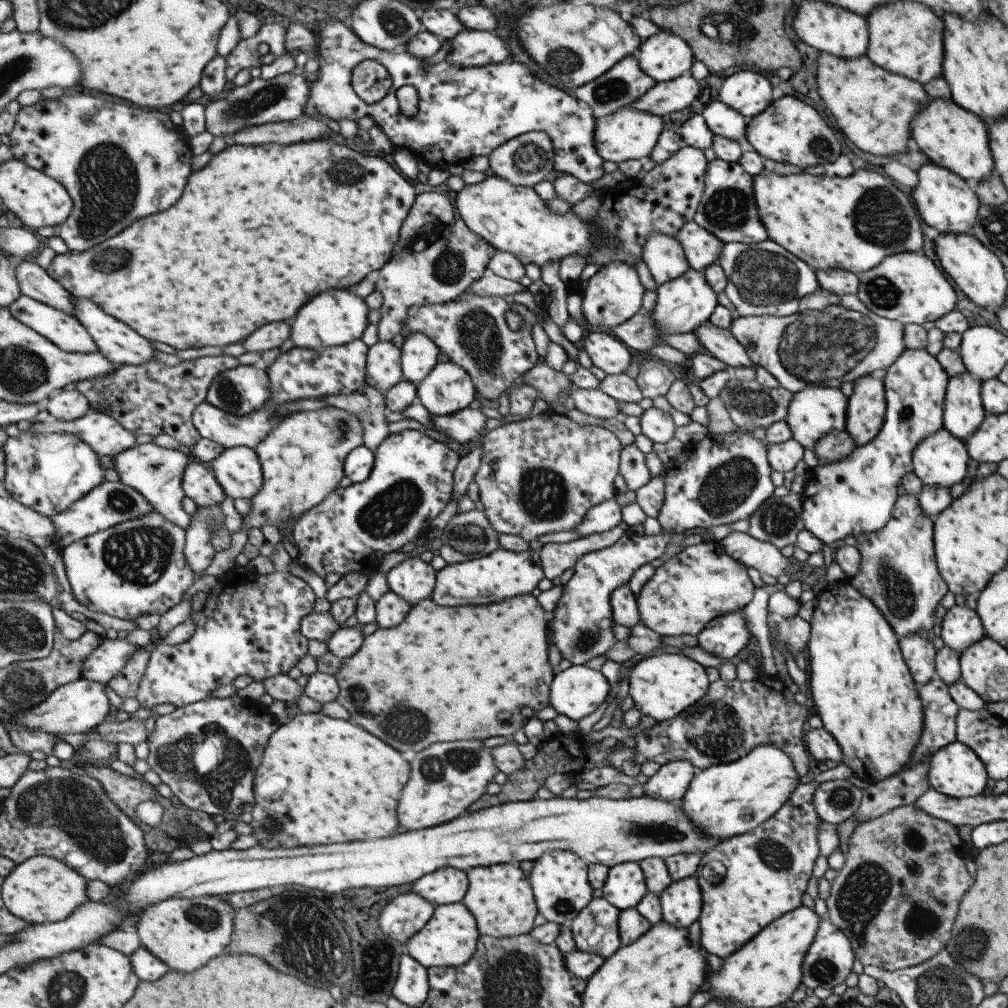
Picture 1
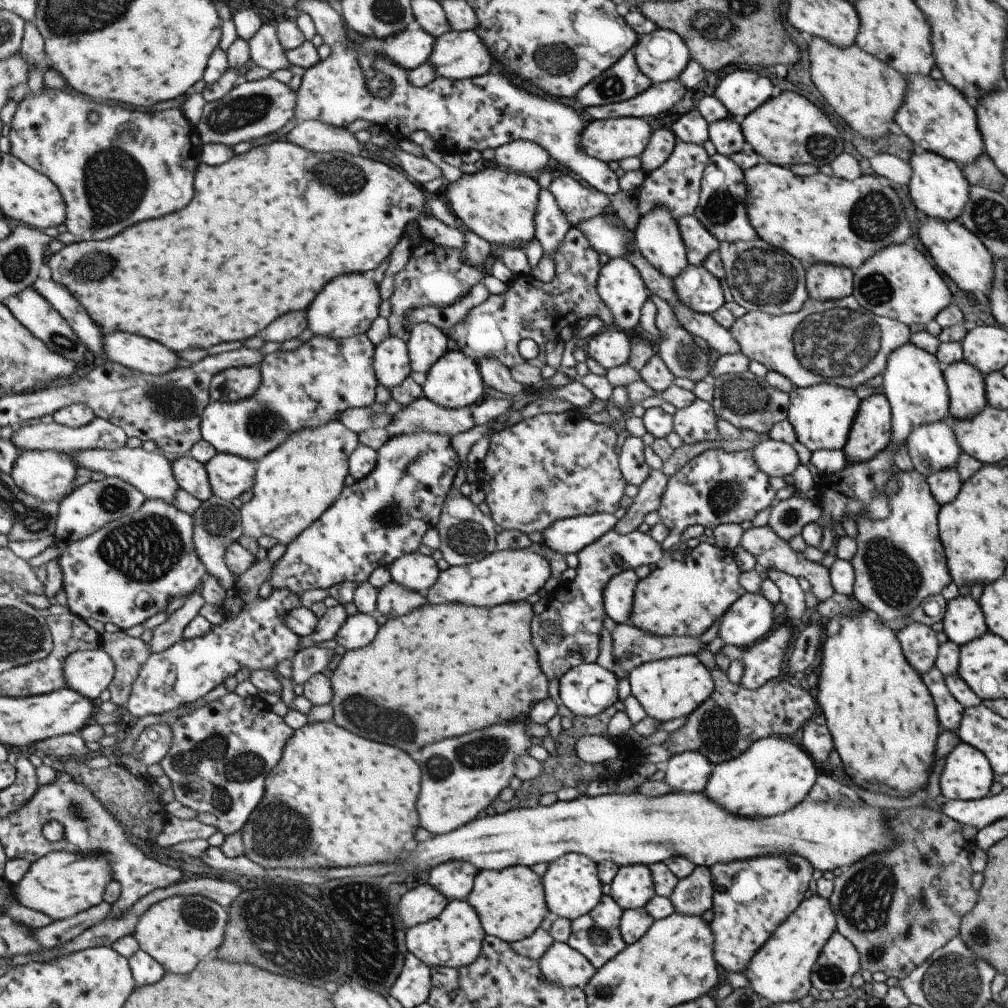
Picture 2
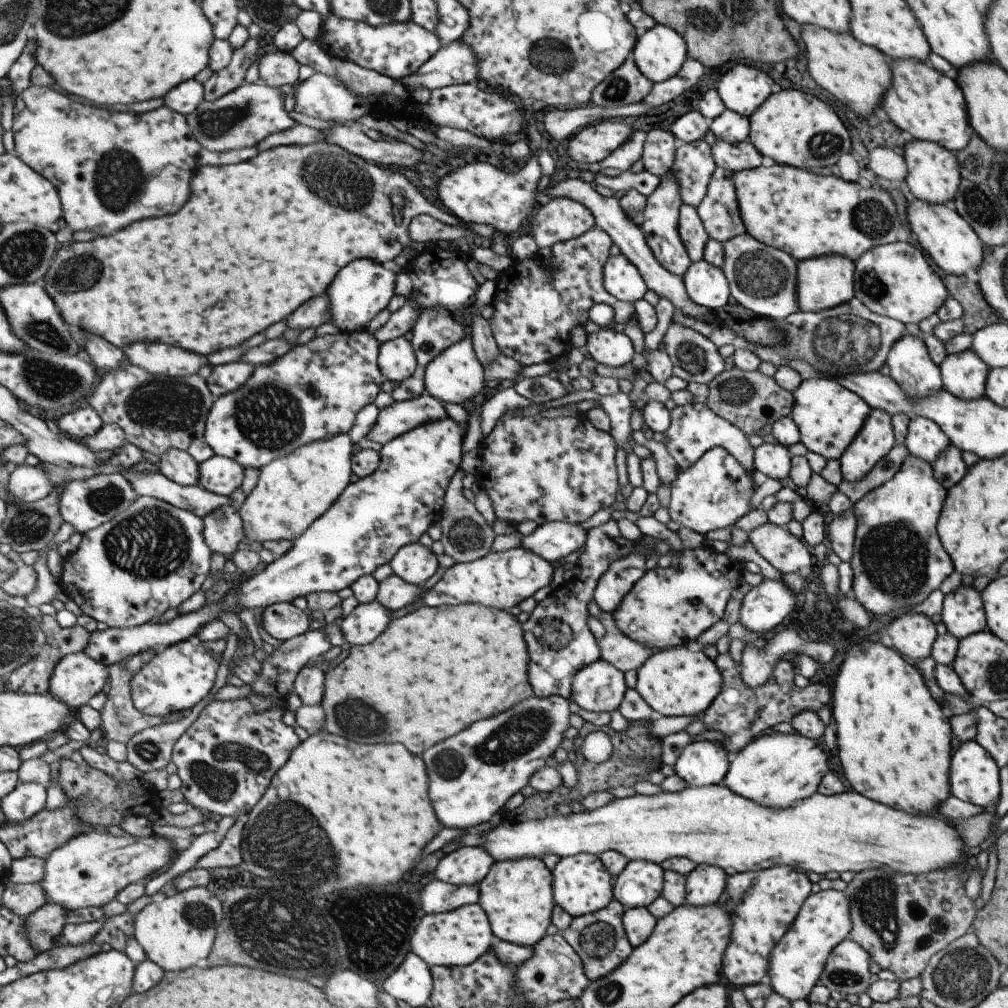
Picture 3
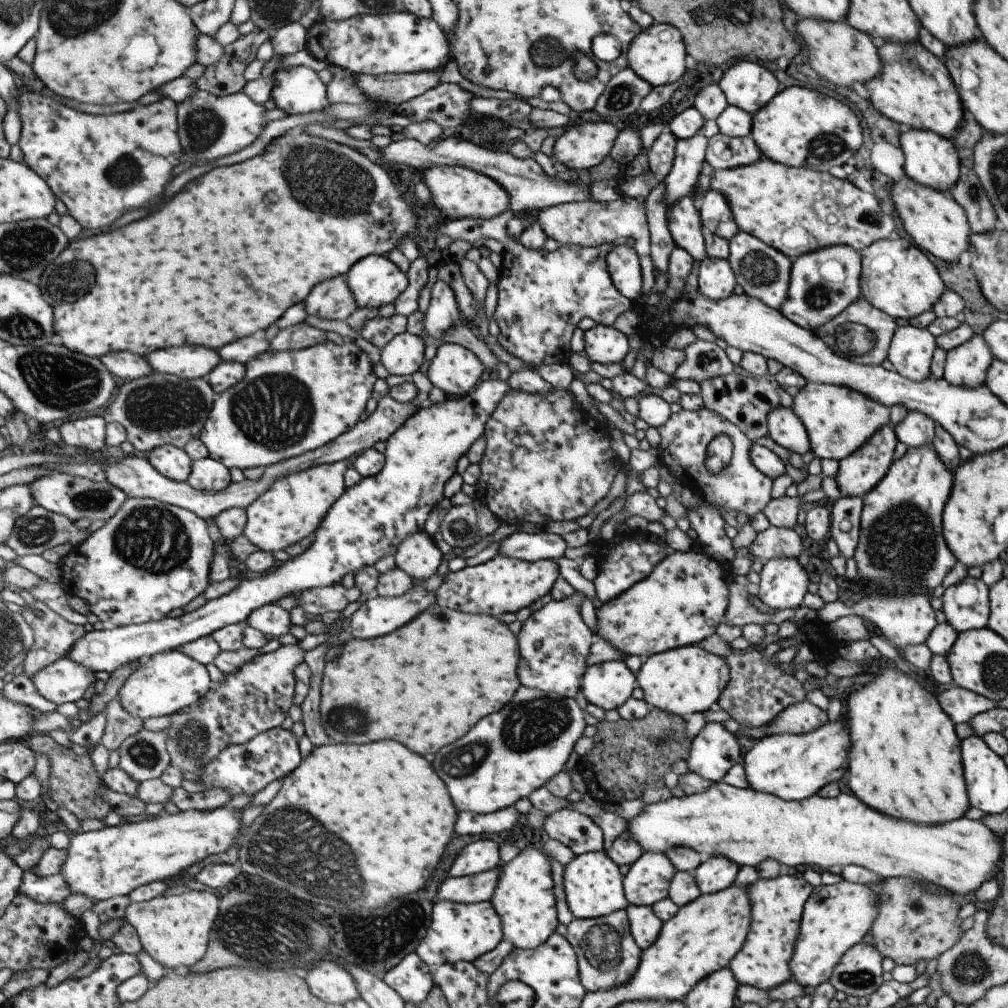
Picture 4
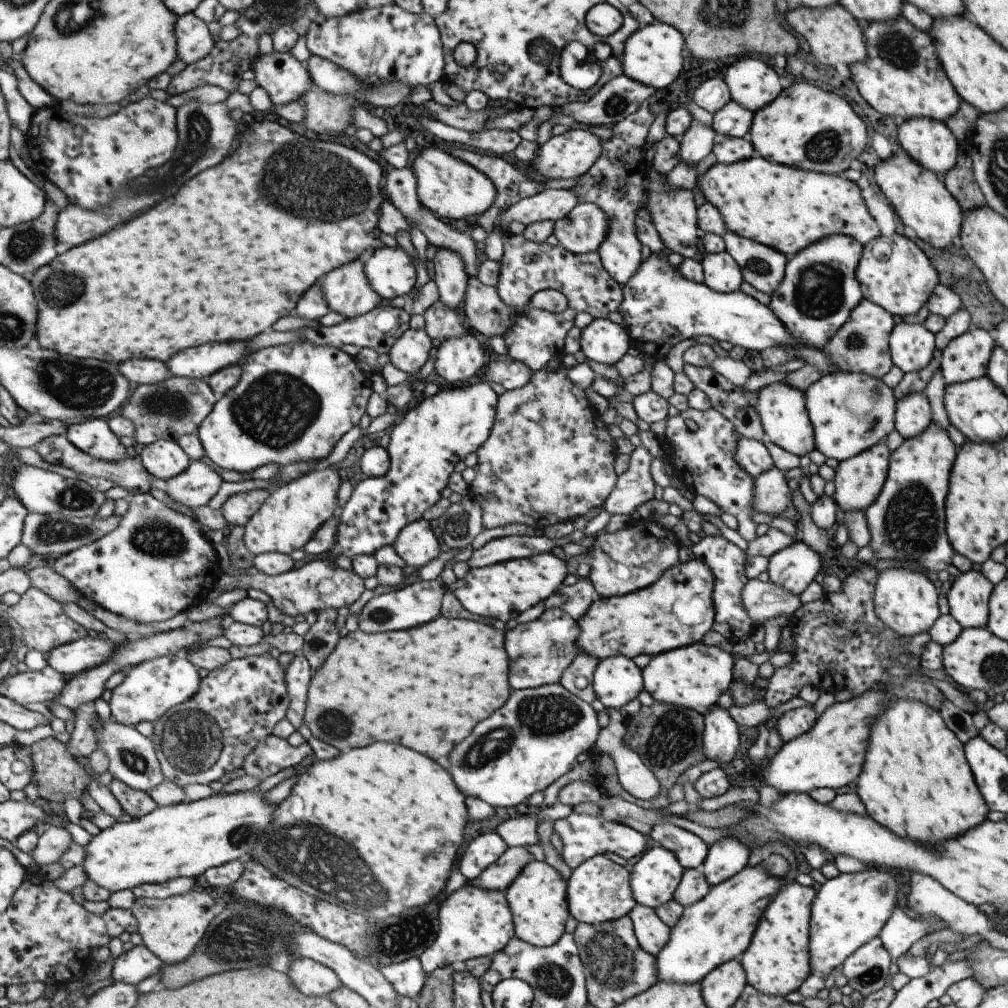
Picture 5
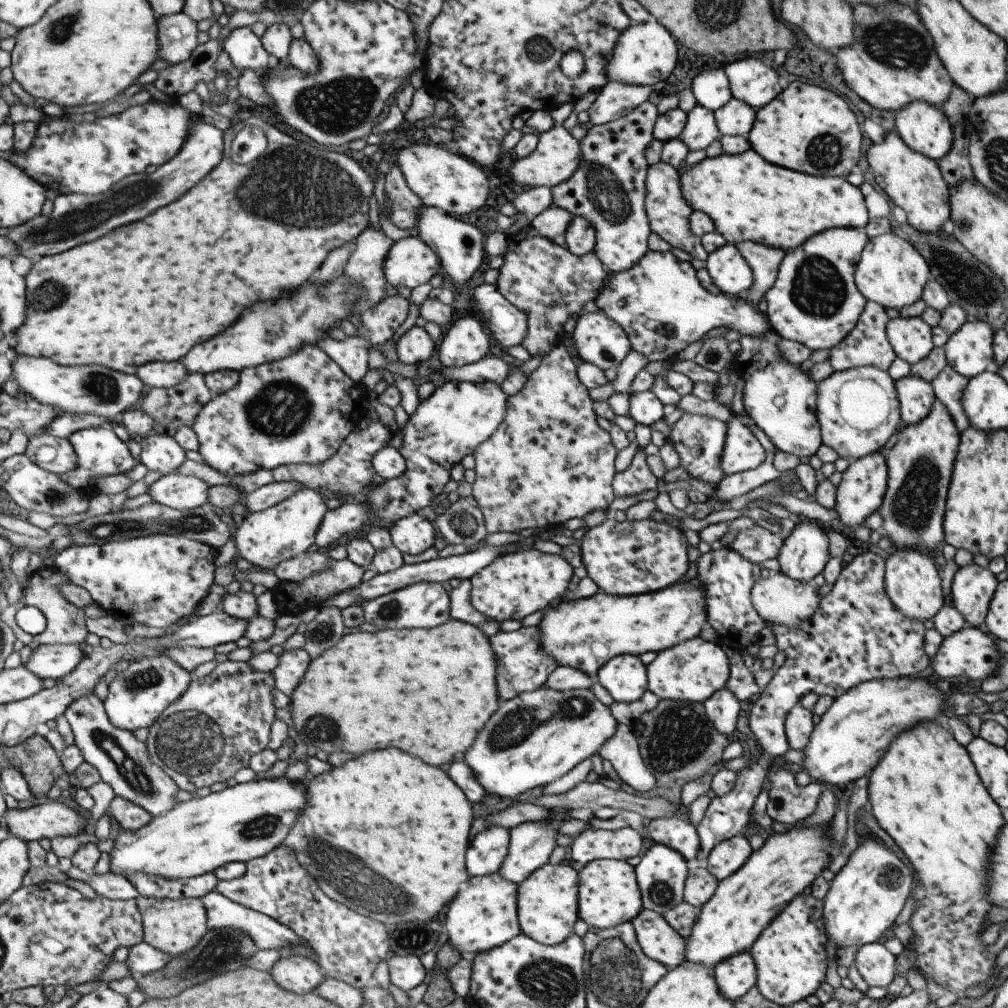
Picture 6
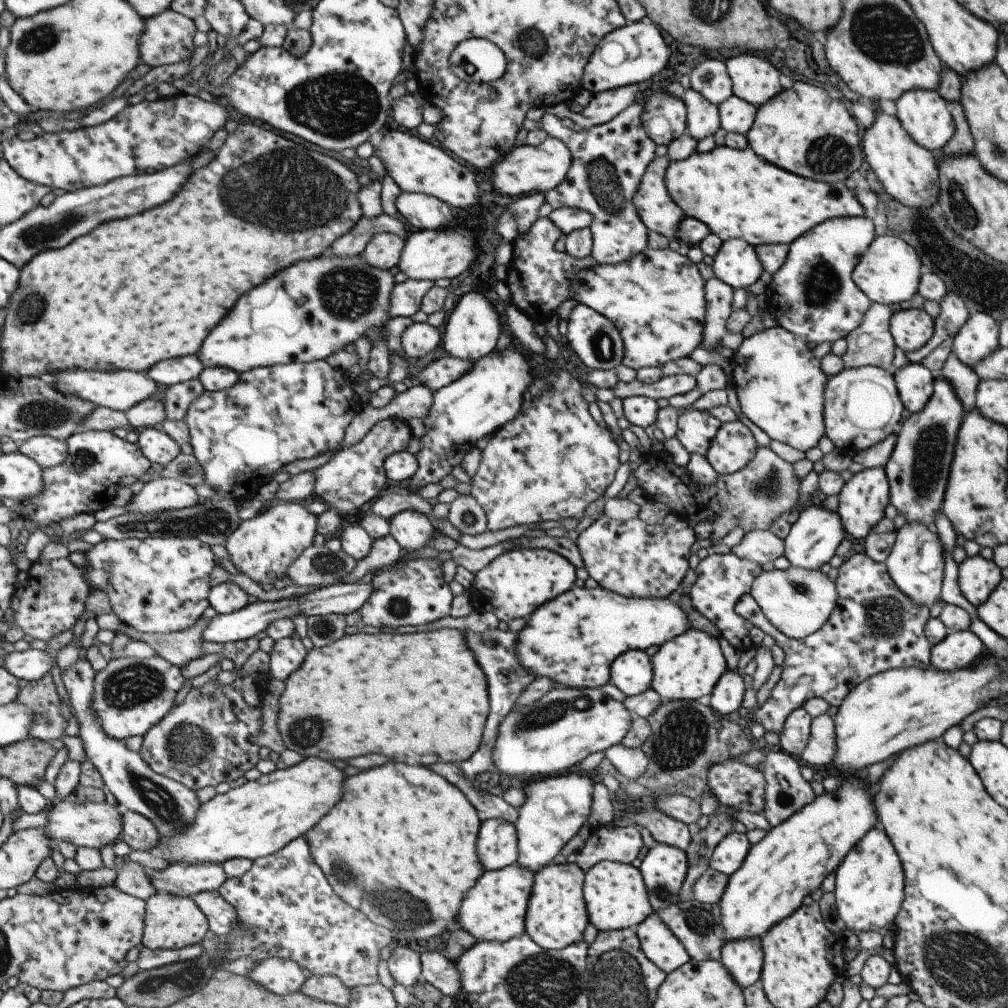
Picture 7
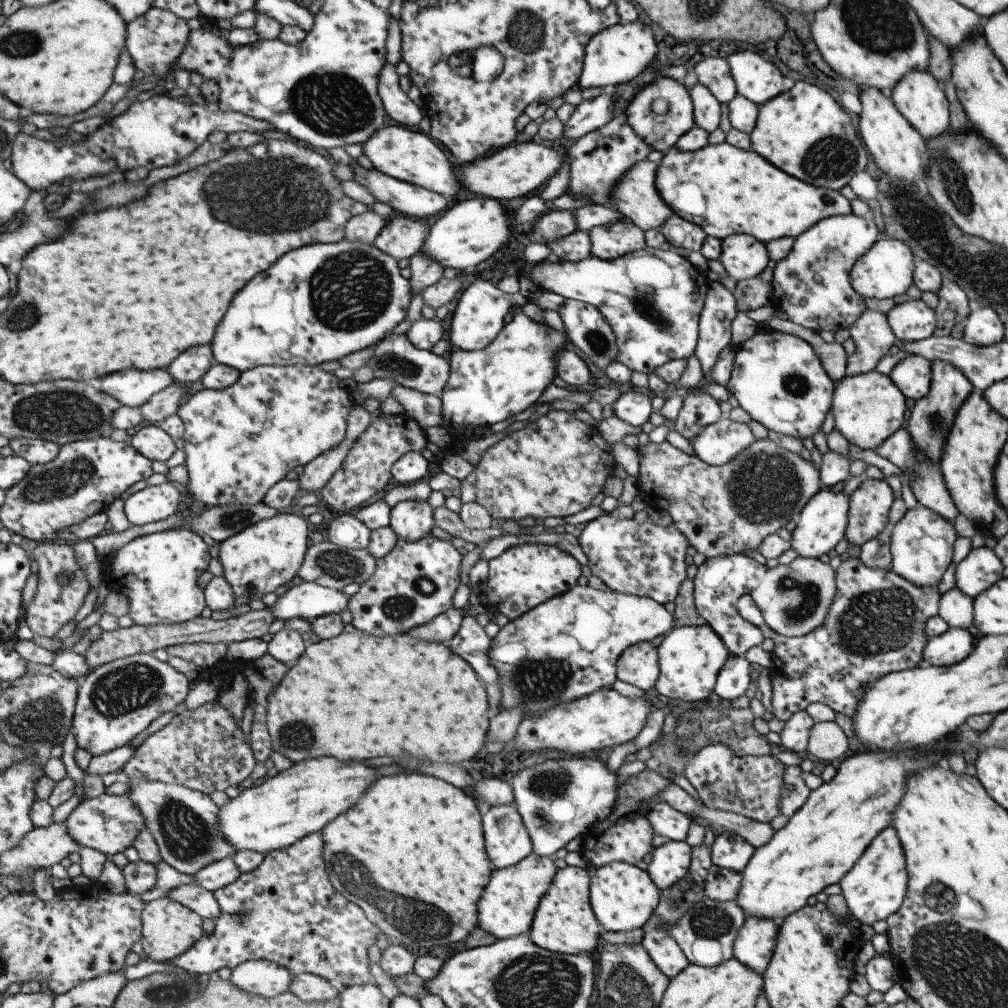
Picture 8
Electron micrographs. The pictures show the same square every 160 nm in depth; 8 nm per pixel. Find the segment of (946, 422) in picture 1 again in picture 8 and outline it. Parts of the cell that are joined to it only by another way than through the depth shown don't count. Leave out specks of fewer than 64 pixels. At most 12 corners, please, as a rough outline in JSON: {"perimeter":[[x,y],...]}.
{"perimeter":[[991,308],[970,311],[962,339],[987,346],[1003,340],[1004,326]]}

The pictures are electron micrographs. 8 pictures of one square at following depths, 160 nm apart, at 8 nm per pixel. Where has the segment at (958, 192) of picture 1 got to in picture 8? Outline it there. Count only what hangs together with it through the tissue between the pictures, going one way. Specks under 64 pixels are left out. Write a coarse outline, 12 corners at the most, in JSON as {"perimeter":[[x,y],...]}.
{"perimeter":[[927,69],[888,95],[923,140],[949,127],[948,101]]}

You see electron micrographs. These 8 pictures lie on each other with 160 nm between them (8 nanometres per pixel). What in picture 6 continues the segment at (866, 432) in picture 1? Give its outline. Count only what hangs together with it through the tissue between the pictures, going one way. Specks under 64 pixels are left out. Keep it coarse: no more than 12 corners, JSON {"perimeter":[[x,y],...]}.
{"perimeter":[[850,461],[832,508],[851,530],[881,506],[886,462]]}

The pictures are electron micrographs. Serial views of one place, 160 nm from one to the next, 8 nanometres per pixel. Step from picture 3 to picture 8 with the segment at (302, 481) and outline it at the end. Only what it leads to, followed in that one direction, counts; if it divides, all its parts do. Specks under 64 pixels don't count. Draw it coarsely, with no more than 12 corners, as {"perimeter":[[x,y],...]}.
{"perimeter":[[281,511],[219,544],[236,608],[295,580],[311,524]]}

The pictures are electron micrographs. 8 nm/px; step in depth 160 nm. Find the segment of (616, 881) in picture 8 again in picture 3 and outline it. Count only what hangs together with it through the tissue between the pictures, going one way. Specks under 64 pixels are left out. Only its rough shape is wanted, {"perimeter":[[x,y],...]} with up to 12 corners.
{"perimeter":[[591,854],[551,870],[555,904],[569,916],[611,902],[611,876]]}

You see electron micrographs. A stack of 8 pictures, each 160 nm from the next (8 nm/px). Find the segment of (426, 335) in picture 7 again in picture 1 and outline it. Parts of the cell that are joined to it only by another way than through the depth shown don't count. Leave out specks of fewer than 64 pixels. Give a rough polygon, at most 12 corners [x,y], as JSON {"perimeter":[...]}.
{"perimeter":[[379,342],[367,383],[383,394],[403,380],[402,350]]}

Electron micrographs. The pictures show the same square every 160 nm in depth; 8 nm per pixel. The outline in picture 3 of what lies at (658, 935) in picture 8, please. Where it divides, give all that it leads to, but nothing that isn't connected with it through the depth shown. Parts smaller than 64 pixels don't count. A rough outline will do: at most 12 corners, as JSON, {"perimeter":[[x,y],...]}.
{"perimeter":[[646,907],[625,909],[621,926],[632,948],[649,938],[655,918]]}

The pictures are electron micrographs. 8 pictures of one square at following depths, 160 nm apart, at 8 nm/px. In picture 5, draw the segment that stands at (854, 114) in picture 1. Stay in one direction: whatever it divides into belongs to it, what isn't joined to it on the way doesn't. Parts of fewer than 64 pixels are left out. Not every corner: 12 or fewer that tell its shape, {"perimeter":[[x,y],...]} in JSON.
{"perimeter":[[838,2],[784,17],[822,65],[866,61],[857,22]]}

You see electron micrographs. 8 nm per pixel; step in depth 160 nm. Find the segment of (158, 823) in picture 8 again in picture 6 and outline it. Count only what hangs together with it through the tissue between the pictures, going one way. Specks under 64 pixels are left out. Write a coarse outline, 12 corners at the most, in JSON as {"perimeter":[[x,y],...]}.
{"perimeter":[[95,692],[64,714],[115,796],[160,817],[180,786]]}

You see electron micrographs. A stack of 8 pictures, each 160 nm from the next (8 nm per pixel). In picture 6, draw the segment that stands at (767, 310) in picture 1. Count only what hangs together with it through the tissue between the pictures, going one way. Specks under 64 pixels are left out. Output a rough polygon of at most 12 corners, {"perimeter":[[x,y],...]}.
{"perimeter":[[753,241],[735,248],[751,269],[751,305],[774,283],[785,250]]}

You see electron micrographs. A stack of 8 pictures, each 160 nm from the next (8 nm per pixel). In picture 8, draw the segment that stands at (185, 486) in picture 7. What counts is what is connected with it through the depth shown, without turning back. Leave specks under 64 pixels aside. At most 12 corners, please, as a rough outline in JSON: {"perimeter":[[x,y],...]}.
{"perimeter":[[169,481],[149,486],[124,502],[130,525],[180,514],[185,497]]}

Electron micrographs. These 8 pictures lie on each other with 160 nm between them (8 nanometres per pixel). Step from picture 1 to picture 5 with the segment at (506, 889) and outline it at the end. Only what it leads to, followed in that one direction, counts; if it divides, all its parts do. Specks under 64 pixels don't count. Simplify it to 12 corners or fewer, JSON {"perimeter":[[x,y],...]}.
{"perimeter":[[531,860],[505,894],[517,937],[535,947],[564,933],[566,880]]}

